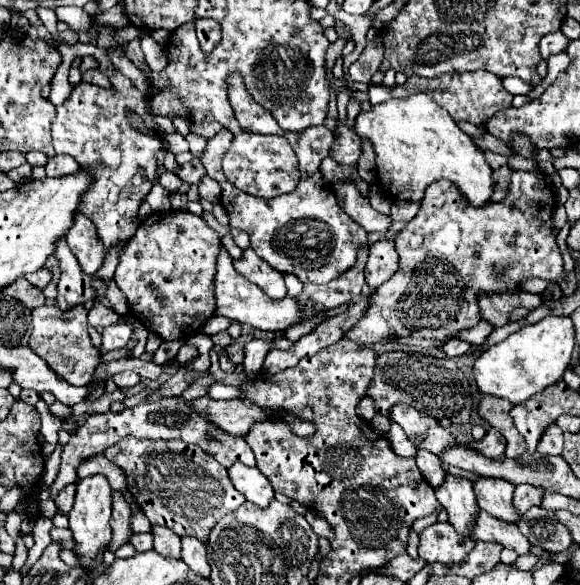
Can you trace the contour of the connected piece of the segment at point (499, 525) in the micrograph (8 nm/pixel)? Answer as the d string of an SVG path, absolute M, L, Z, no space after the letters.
M487 512L475 514L475 530L471 532L475 542L497 542L505 548L513 548L517 554L529 554L529 540L519 532L517 524L503 522Z

